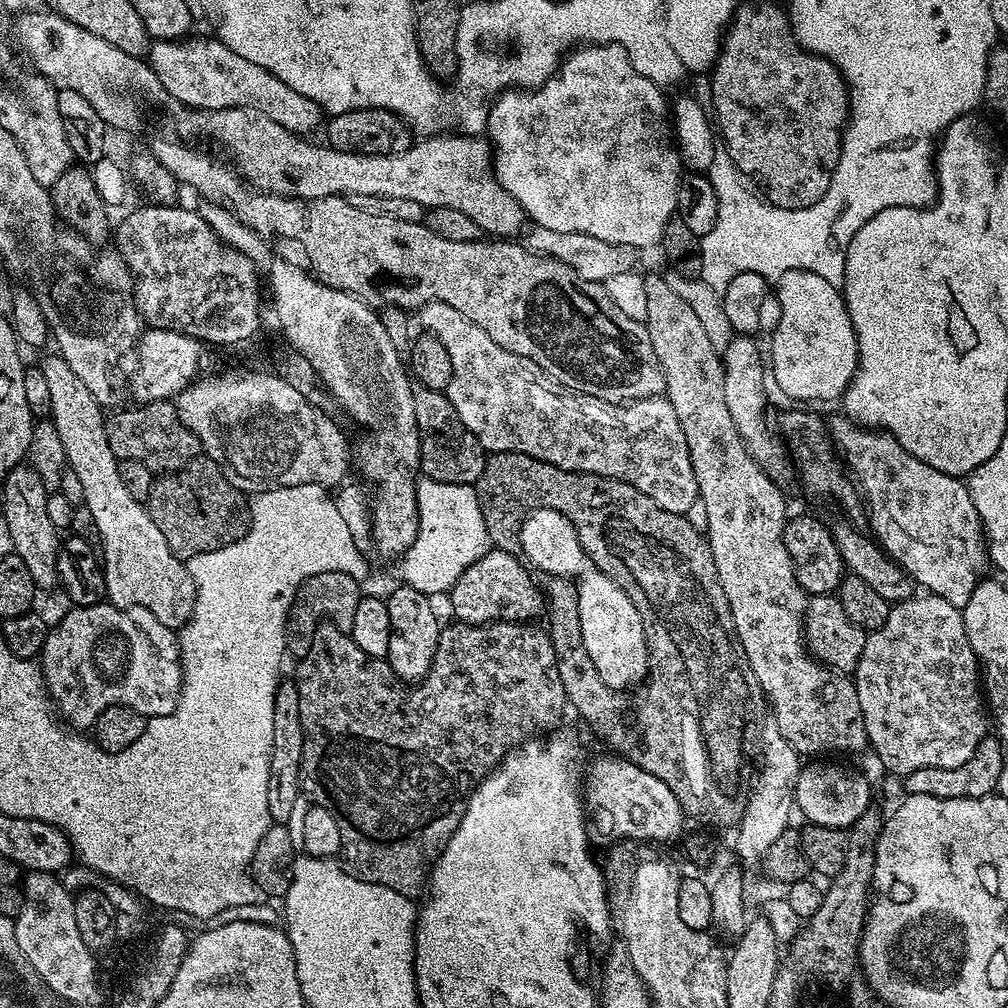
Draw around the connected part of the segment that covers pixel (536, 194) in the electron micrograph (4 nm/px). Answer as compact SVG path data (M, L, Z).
M589 44L569 51L560 61L560 67L545 84L532 90L505 90L492 102L488 112L487 139L494 149L494 167L500 185L522 206L527 219L537 228L559 232L581 232L604 242L622 244L633 250L652 248L661 243L666 222L676 215L678 182L682 175L680 153L674 143L674 128L670 123L670 104L664 101L665 93L650 78L642 78L630 62L626 50L617 44Z

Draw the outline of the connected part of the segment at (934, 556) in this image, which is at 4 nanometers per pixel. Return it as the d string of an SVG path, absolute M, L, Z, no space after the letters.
M837 414L833 420L830 420L830 440L838 449L838 452L844 455L845 462L852 467L852 472L856 475L857 481L855 480L855 483L862 493L862 503L866 509L866 524L872 527L872 529L870 529L871 535L874 537L876 543L887 552L888 559L896 561L919 587L920 584L924 587L921 589L923 589L925 593L937 596L938 598L946 598L946 602L950 602L950 606L962 610L966 606L966 602L970 600L970 594L985 575L984 567L987 569L990 564L988 545L984 539L984 527L978 518L978 510L974 510L974 502L968 493L967 483L965 483L961 477L951 476L942 470L934 470L934 466L930 466L926 462L914 458L895 438L889 436L887 432L863 427L857 424L855 420L849 420L848 417L843 414Z

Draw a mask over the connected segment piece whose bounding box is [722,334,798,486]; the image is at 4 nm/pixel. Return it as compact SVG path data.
M733 335L732 341L723 345L722 359L724 362L724 389L726 390L726 407L730 409L730 418L734 418L734 426L738 426L738 434L746 446L748 453L754 458L754 462L760 464L760 469L770 477L775 484L786 486L792 479L797 479L798 468L786 447L779 431L768 421L768 388L764 385L766 380L766 356L760 353L757 341L750 336Z

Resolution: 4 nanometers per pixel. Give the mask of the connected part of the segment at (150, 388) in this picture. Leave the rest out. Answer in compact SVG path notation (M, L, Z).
M148 328L141 331L140 339L134 349L136 373L132 376L132 396L137 405L149 404L155 400L172 400L177 393L208 364L208 352L204 341L195 340L174 330Z

